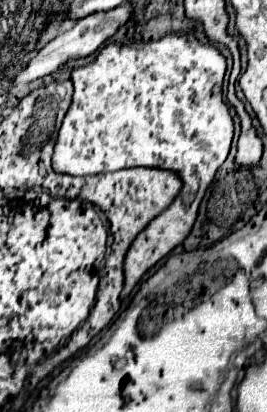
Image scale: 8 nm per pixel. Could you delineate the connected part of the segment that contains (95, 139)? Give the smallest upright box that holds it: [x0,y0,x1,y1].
[54,34,234,298]

